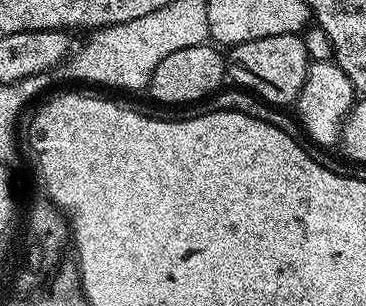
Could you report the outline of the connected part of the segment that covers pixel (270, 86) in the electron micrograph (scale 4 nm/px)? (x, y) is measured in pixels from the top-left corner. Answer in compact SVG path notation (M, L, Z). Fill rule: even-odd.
M280 34L249 38L246 42L236 43L233 51L227 54L227 74L234 78L242 91L252 92L261 101L277 108L285 108L296 103L299 92L307 80L310 57L301 34Z

